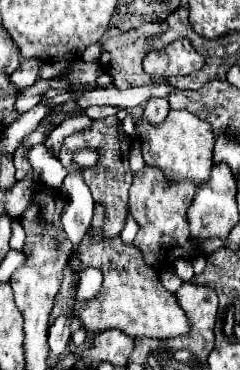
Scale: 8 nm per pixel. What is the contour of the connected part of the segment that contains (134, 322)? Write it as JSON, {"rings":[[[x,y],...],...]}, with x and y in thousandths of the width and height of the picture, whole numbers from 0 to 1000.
{"rings":[[[363,627],[346,659],[321,670],[321,697],[338,708],[321,741],[379,719],[429,730],[429,768],[413,795],[346,822],[304,827],[304,854],[329,859],[354,892],[429,897],[488,886],[546,914],[713,914],[788,897],[771,843],[738,822],[729,800],[679,778],[646,730],[596,708],[588,681],[513,659],[504,638],[429,649],[429,638],[379,638],[379,627]]]}

